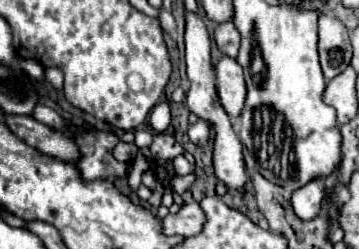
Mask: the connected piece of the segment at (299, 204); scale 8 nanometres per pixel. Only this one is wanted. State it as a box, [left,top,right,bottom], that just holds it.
[292,178,324,220]

